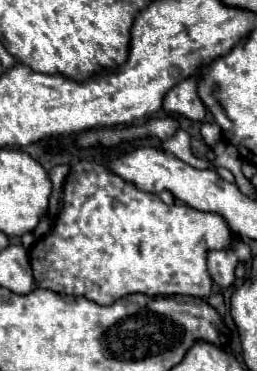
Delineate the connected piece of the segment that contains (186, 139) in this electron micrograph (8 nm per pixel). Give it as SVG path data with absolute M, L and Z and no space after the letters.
M180 128L176 130L176 134L174 134L172 138L160 142L160 148L166 150L166 152L170 152L170 154L174 154L176 158L188 162L188 164L194 166L194 168L204 170L204 168L212 168L212 166L214 166L212 162L200 160L200 158L196 158L196 156L192 154L192 150L190 150L190 134L184 132L184 130L180 130Z

